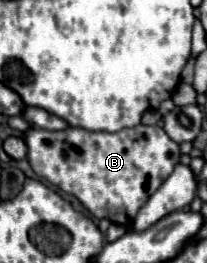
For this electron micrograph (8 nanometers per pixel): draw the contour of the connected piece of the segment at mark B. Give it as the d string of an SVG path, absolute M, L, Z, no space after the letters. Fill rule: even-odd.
M144 126L126 128L120 132L88 132L82 128L66 128L60 132L30 128L24 132L24 142L28 146L28 162L36 176L48 180L52 186L60 188L66 194L72 194L88 212L98 220L108 218L114 224L130 226L138 210L148 202L148 198L162 186L162 182L172 174L174 166L180 160L180 146L168 138L162 126Z

